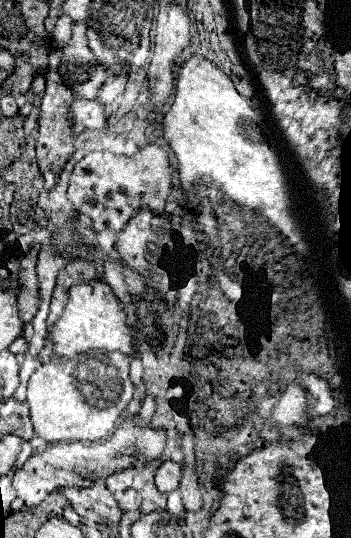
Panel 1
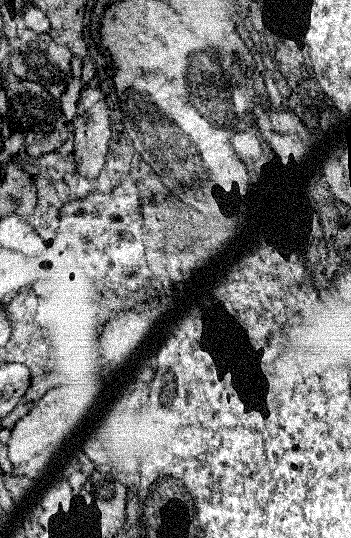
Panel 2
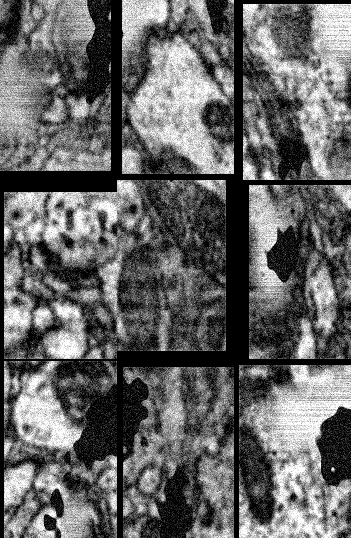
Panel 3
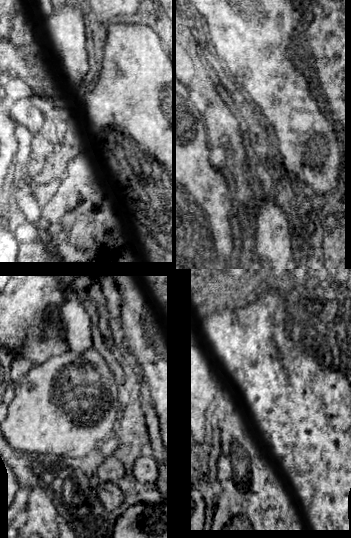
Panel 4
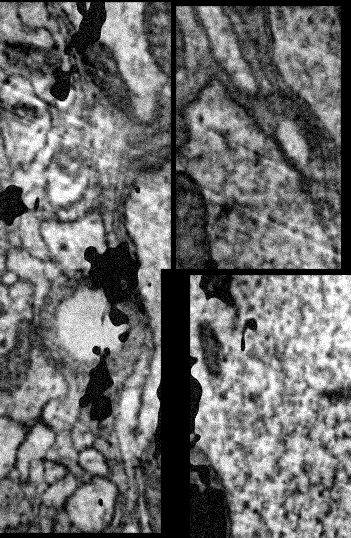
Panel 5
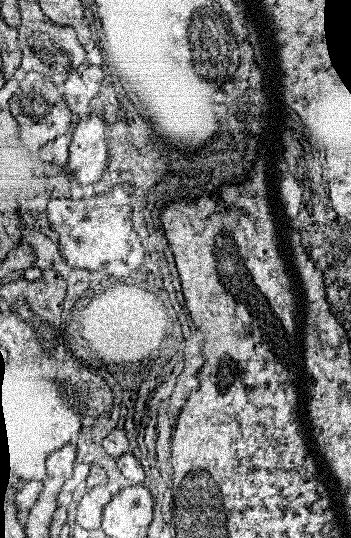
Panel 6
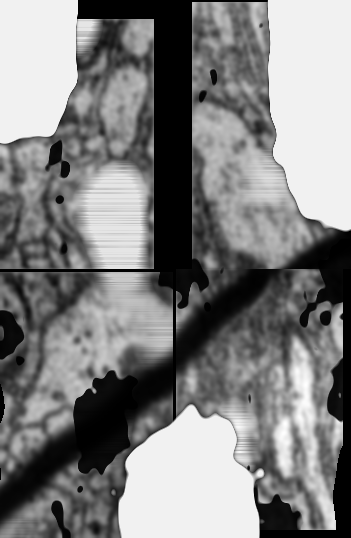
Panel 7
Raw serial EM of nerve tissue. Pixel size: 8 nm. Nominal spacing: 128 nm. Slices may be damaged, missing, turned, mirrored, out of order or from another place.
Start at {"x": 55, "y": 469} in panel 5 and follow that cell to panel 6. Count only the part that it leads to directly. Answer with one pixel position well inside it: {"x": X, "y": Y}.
{"x": 97, "y": 478}

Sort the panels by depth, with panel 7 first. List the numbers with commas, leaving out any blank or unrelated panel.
7, 1, 3, 4, 2, 6, 5

